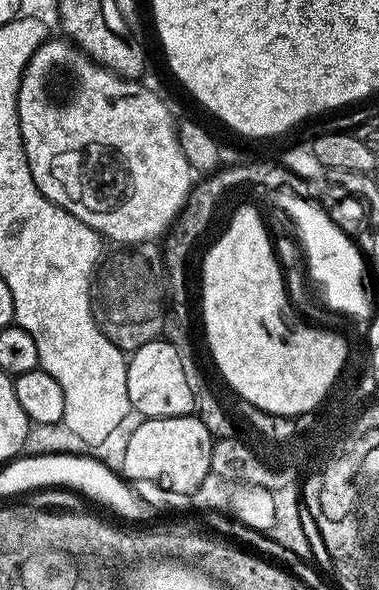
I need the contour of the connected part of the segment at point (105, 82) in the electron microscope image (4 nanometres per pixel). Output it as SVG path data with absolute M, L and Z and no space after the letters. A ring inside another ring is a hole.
M58 39L44 40L43 45L33 54L33 58L29 58L19 87L19 125L21 126L23 149L27 155L29 170L33 174L33 182L37 182L37 190L41 190L41 194L45 198L49 198L69 214L81 218L81 222L88 224L93 231L99 233L100 237L106 238L108 241L110 241L109 239L116 240L116 245L130 246L158 241L174 224L176 216L183 209L187 195L191 193L193 187L193 179L191 180L193 170L189 166L185 154L181 154L176 121L174 119L171 121L171 112L167 109L166 102L153 89L139 84L143 82L135 78L119 76L115 72L101 67L94 60L89 59L80 48L76 48L70 40Z

